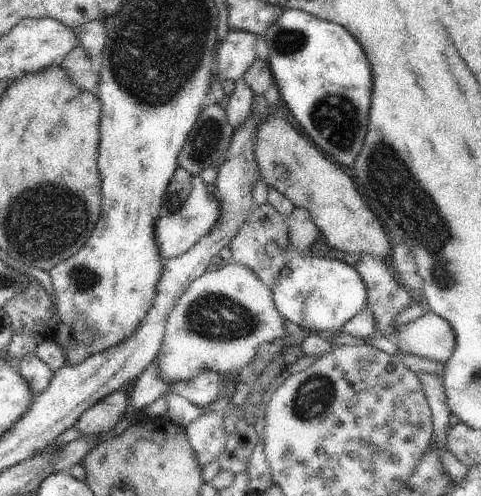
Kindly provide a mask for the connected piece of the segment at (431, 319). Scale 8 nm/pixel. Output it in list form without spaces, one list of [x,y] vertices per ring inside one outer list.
[[[428,312],[400,328],[392,339],[402,354],[414,354],[414,356],[430,358],[436,362],[444,362],[445,366],[457,343],[450,323],[432,312]]]

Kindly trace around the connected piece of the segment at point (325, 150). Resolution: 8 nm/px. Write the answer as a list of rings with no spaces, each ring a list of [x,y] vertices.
[[[288,9],[267,30],[262,38],[264,56],[269,62],[280,100],[290,110],[301,129],[323,155],[342,168],[348,168],[360,154],[368,132],[370,98],[372,98],[372,70],[358,40],[340,24],[326,22],[300,9]]]

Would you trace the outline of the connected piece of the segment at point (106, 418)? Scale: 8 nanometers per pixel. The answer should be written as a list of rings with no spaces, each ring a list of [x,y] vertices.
[[[114,391],[84,411],[74,423],[74,430],[78,430],[83,435],[93,435],[112,430],[120,422],[126,405],[126,392]]]

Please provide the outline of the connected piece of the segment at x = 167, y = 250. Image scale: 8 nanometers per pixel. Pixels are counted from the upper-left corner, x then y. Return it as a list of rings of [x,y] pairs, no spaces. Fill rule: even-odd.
[[[194,175],[191,180],[193,189],[180,210],[157,218],[154,225],[154,236],[159,255],[168,260],[182,256],[191,246],[194,246],[204,235],[207,235],[217,223],[221,215],[219,201],[215,197],[213,187],[206,184],[200,175]]]

